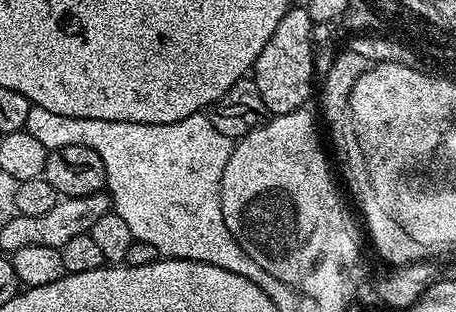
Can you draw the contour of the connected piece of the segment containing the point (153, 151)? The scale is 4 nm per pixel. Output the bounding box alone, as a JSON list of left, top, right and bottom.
[26,107,285,296]

